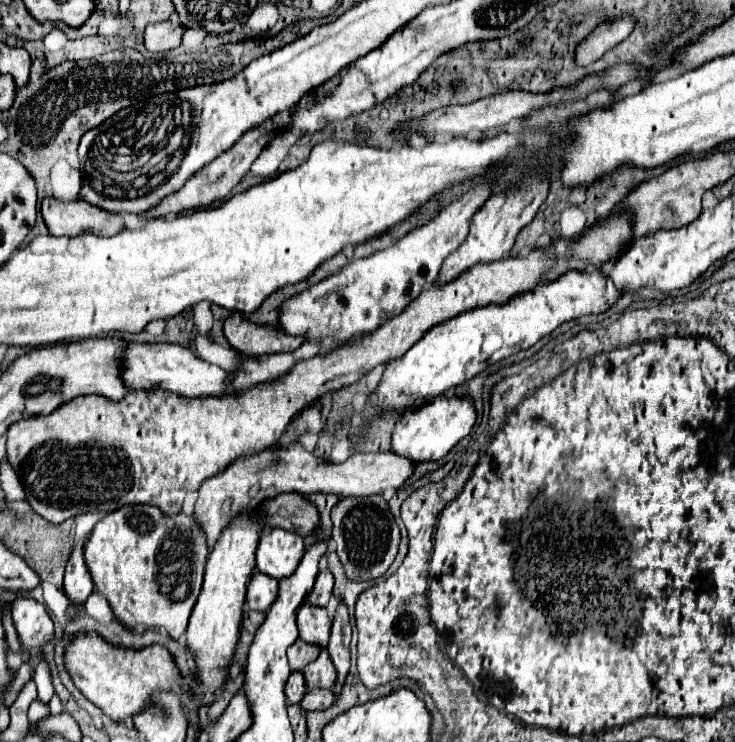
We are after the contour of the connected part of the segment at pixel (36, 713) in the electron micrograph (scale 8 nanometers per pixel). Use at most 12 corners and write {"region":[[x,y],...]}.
{"region":[[38,699],[28,709],[31,723],[50,715],[46,705]]}

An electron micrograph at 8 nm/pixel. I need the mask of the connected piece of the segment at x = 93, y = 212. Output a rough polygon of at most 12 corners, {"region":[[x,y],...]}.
{"region":[[83,200],[41,202],[53,236],[97,234],[109,212]]}

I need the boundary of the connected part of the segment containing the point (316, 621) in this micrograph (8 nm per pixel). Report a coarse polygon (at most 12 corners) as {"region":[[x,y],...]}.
{"region":[[305,602],[297,612],[301,640],[327,646],[331,618]]}

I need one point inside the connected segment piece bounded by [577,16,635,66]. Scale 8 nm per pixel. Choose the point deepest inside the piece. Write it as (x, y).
(611, 32)

